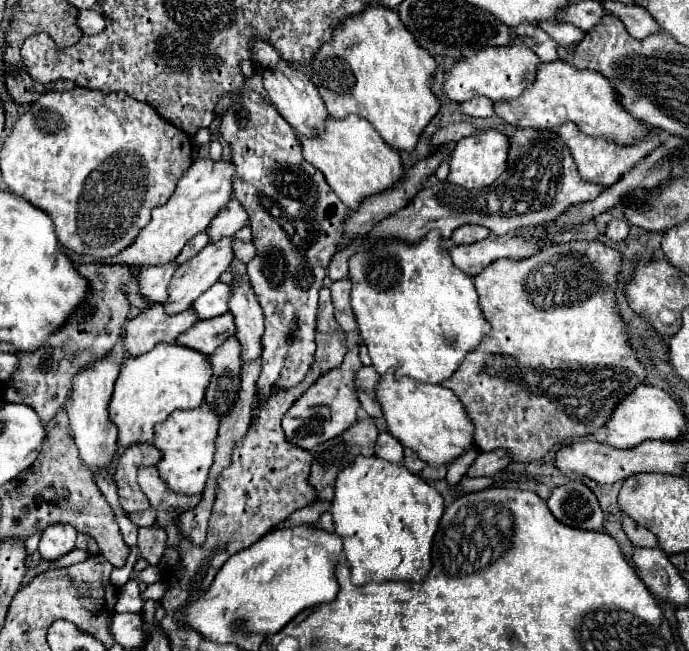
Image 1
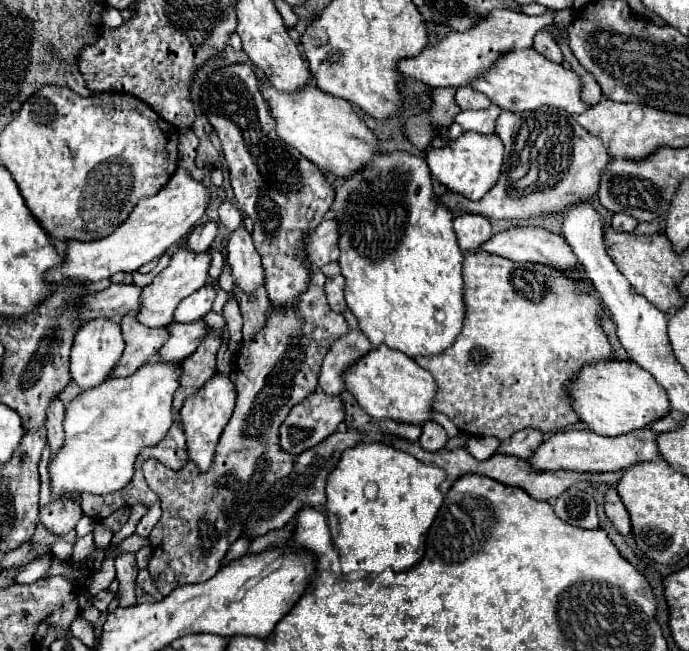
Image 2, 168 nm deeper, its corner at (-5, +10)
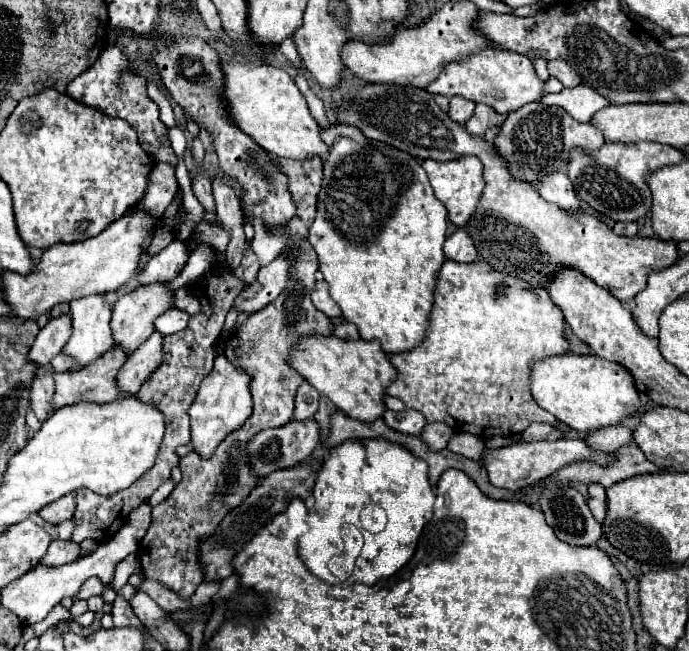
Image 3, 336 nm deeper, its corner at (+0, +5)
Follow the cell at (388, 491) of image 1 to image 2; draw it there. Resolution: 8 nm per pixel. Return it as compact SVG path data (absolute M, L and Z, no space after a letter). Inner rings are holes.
M358 443L356 447L342 453L338 467L326 481L326 509L330 509L328 527L332 541L340 553L342 571L382 573L386 567L394 571L408 571L420 563L426 551L426 533L444 501L444 495L440 493L442 481L442 469L434 469L434 465L426 465L410 453L394 449L386 443Z

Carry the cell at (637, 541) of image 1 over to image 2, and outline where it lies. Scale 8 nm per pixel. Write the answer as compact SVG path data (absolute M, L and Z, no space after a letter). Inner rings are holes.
M608 489L606 491L606 515L610 517L610 521L616 525L616 529L624 535L624 537L630 537L630 515L624 507L624 503L620 501L620 495L614 491L614 489Z

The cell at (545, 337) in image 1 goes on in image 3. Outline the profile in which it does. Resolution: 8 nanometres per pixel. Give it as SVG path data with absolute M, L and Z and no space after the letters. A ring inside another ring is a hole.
M445 260L437 272L435 302L429 314L425 338L411 350L389 354L397 370L397 378L385 392L399 398L405 408L425 414L429 422L443 422L457 432L471 432L481 440L521 434L533 422L557 426L557 418L541 410L529 394L529 362L569 352L569 342L563 336L563 324L563 314L551 302L547 290L529 290L529 286L525 286L525 282L517 282L517 278L497 274L497 270L487 270L481 260L471 264Z

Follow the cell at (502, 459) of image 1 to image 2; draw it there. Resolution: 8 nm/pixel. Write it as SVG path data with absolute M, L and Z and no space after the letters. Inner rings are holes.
M522 429L520 433L514 433L508 441L502 441L498 447L498 453L528 459L536 451L536 447L542 439L544 439L544 435L538 433L536 429Z

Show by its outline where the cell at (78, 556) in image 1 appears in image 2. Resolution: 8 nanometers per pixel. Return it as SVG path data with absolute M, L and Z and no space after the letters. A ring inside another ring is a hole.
M52 553L44 555L42 559L38 557L38 559L34 559L32 563L28 563L28 567L24 567L16 577L18 577L18 579L22 579L22 583L34 583L34 581L38 581L38 579L48 571L48 567L50 567L52 559L54 559L54 555L52 555Z

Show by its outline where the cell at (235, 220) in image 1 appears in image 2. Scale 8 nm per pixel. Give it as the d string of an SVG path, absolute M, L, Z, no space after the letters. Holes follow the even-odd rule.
M206 221L206 223L200 223L198 227L194 227L188 235L188 249L190 251L206 251L214 237L218 235L218 223L216 221Z

